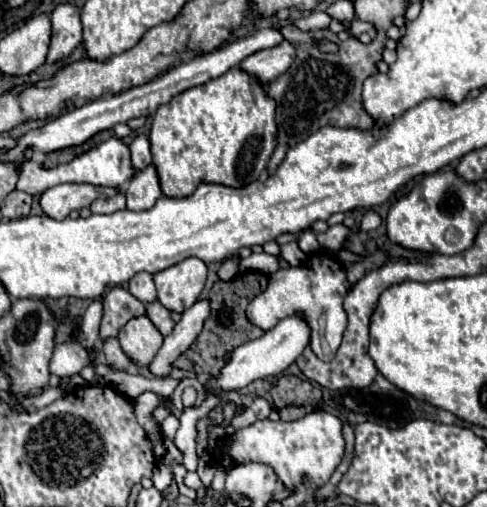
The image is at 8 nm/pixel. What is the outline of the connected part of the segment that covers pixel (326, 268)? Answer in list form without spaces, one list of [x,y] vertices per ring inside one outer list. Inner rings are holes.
[[[314,255],[300,267],[278,269],[276,273],[272,273],[266,291],[262,291],[248,305],[248,319],[260,329],[268,331],[288,315],[304,315],[308,319],[308,325],[312,327],[312,351],[318,359],[332,361],[336,355],[336,347],[340,347],[340,339],[346,327],[346,315],[342,309],[342,299],[346,291],[346,271],[340,261],[332,255]]]

